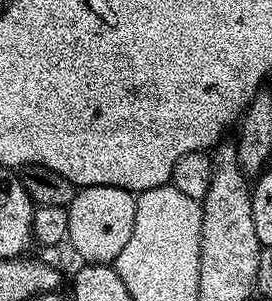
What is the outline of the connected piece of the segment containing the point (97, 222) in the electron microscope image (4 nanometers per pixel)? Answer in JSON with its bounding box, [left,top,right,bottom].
[66,185,137,265]

